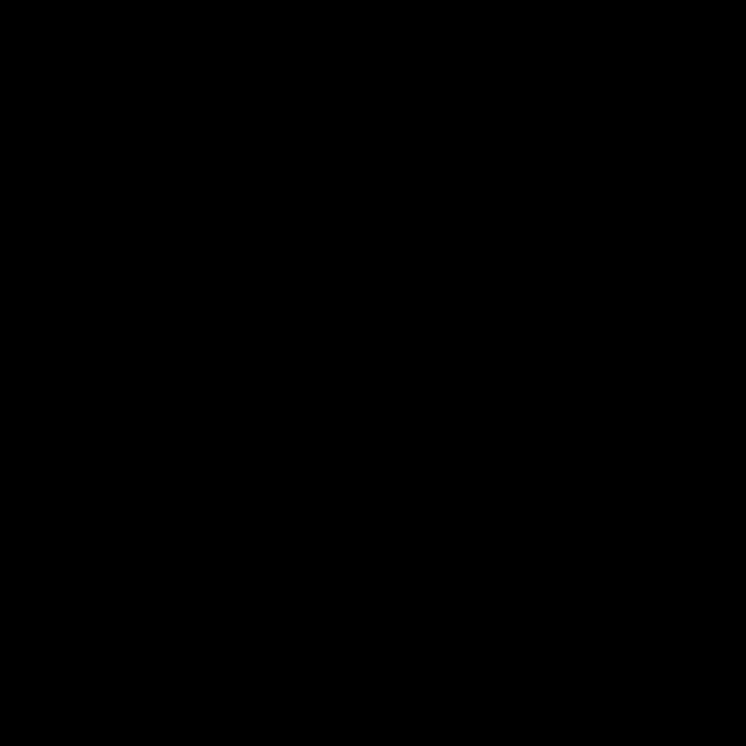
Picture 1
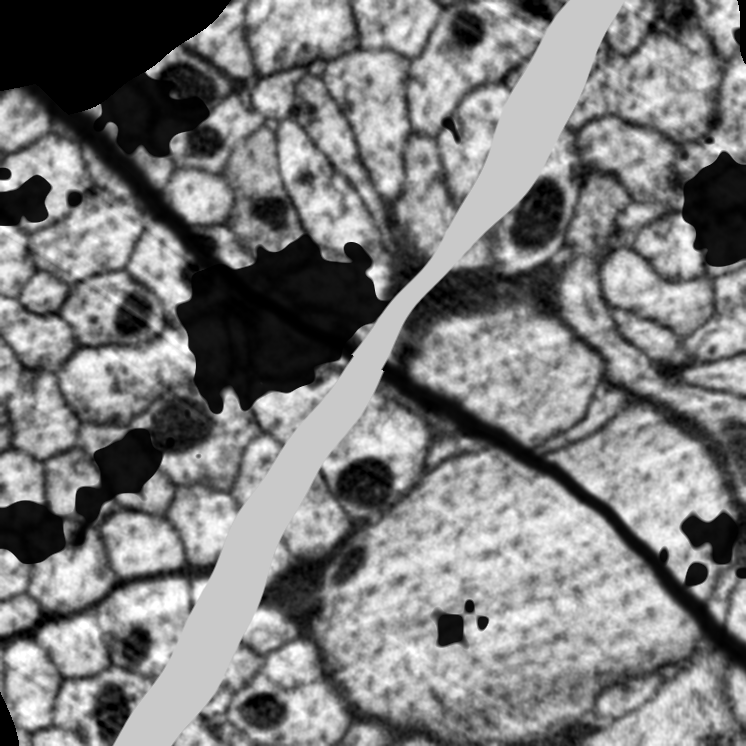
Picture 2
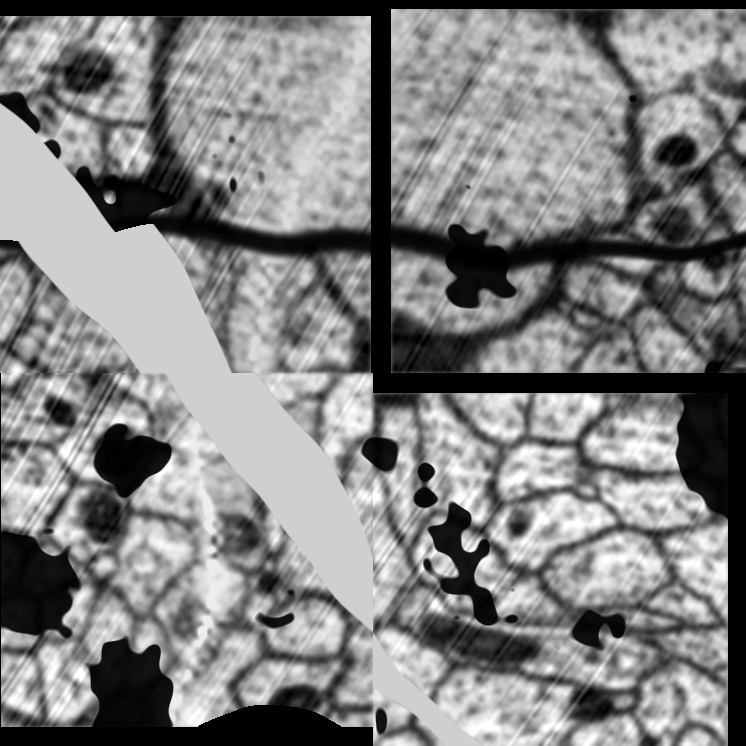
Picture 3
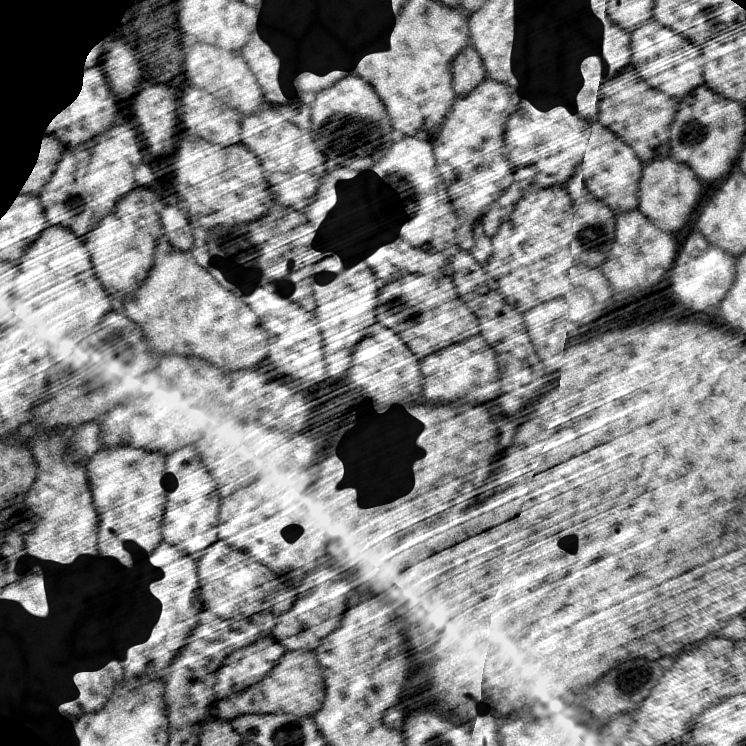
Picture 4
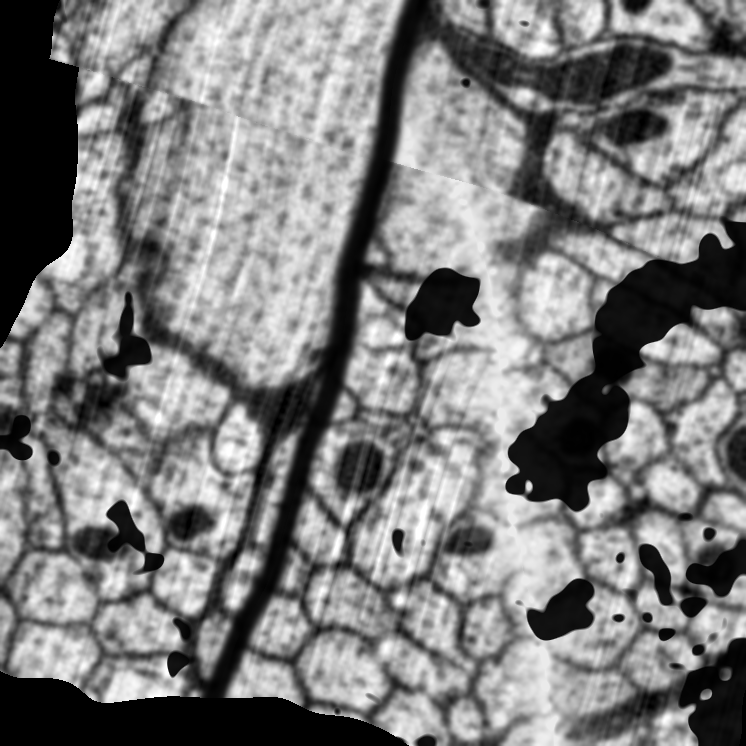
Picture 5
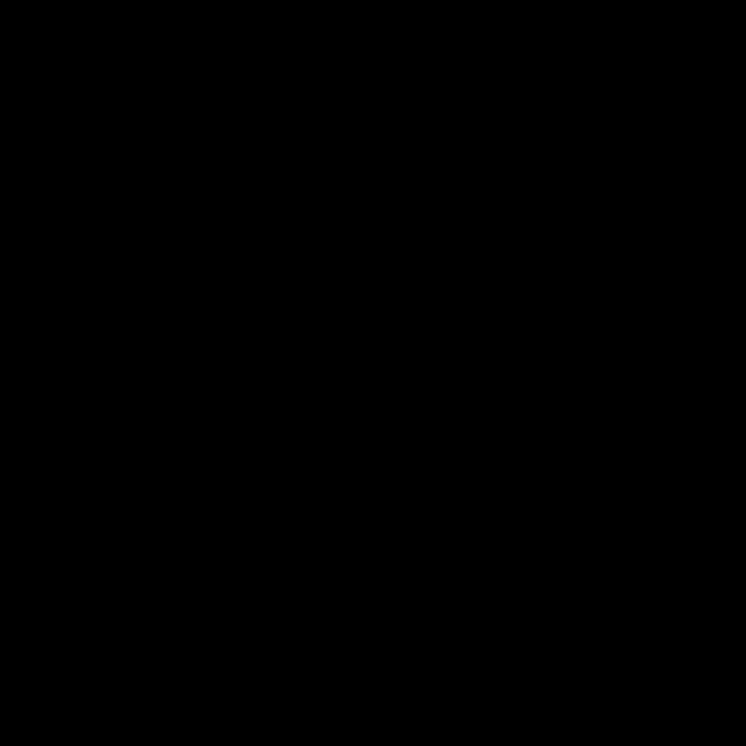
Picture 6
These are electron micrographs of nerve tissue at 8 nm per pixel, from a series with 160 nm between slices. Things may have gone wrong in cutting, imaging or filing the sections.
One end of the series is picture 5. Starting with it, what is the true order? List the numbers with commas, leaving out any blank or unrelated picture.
5, 2, 3, 4

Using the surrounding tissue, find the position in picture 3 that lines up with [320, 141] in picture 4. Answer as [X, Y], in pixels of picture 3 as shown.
[110, 539]

